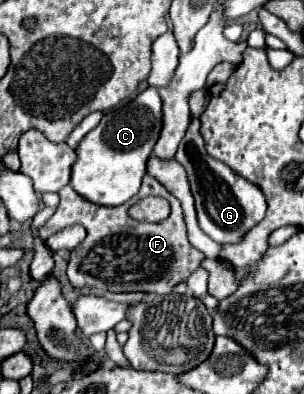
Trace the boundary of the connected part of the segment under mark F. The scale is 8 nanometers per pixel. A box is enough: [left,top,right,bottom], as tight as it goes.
[37,175,205,295]

